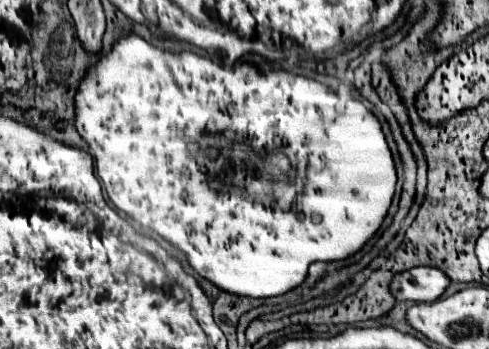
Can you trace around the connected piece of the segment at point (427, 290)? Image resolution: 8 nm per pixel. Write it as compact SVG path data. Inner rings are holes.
M414 267L392 281L392 293L398 301L436 301L442 297L450 277L438 267Z

